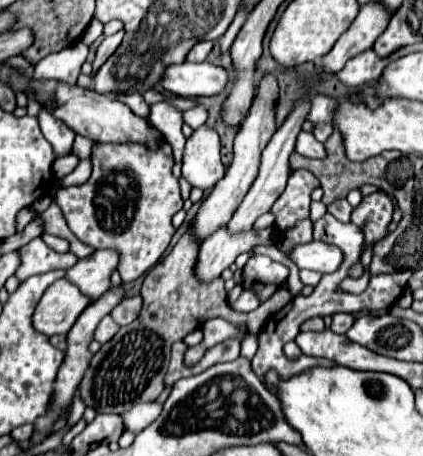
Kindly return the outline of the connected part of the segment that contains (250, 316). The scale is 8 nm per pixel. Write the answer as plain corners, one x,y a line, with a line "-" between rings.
183,234
175,248
145,274
141,286
141,316
133,324
121,328
107,344
101,346
101,350
91,358
91,364
79,384
79,398
87,408
93,408
97,414
125,414
139,402
157,400
157,396
163,392
163,376
169,366
173,342
183,340
189,332
201,328
207,320
217,316
225,320
237,320
239,326
245,326
251,334
257,334
273,314
291,302
293,296
285,286
281,286
257,310
233,310
227,302
223,278
203,284
193,276
197,250
199,242
195,242
189,234

